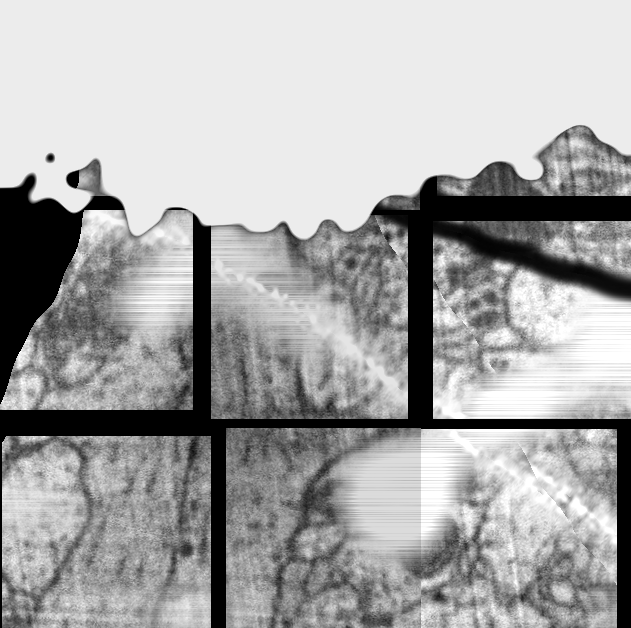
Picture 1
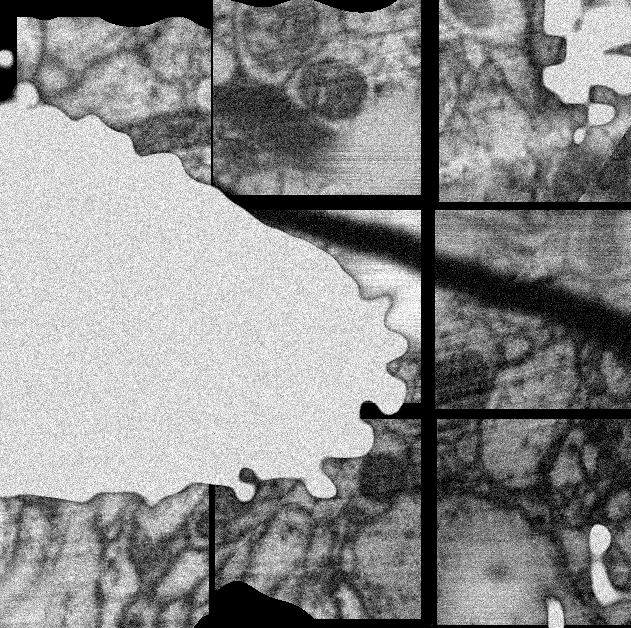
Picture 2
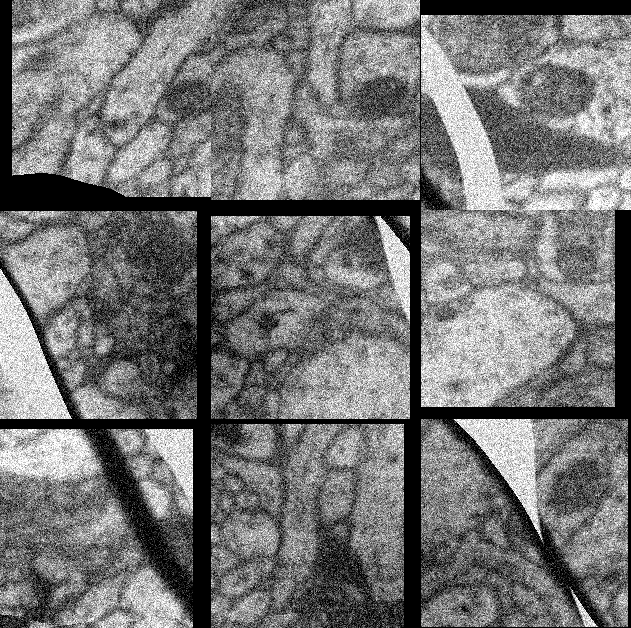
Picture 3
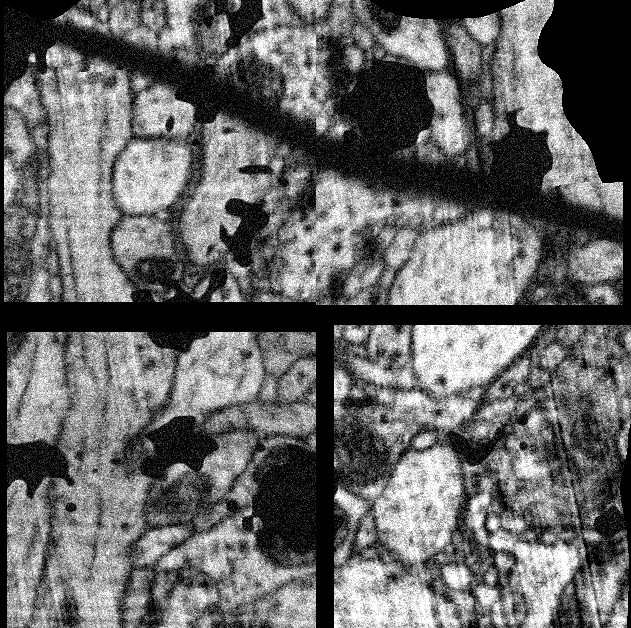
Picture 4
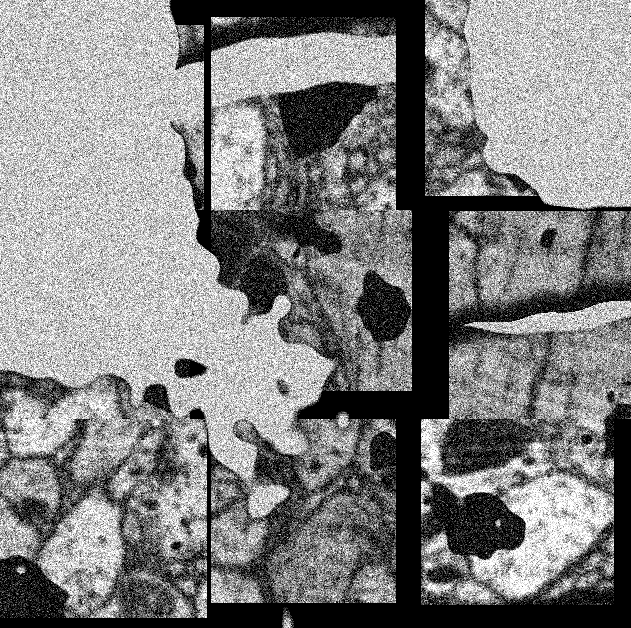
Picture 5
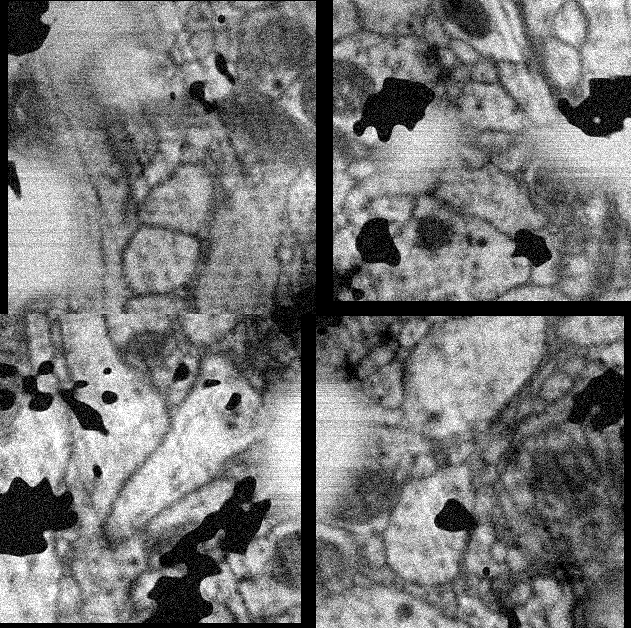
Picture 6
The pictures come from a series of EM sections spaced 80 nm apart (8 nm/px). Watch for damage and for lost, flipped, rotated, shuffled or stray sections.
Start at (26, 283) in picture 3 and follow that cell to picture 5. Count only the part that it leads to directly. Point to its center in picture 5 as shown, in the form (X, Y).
(231, 176)

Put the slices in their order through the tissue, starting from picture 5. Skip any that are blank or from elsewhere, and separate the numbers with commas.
5, 1, 4, 6, 2, 3

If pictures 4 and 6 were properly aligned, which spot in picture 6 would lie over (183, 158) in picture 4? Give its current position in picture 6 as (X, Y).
(199, 245)

